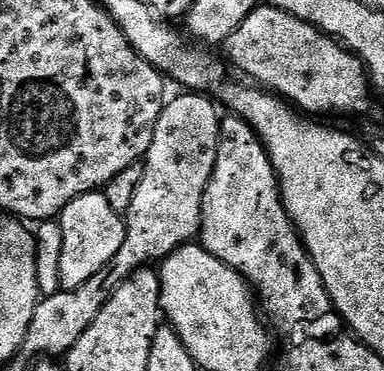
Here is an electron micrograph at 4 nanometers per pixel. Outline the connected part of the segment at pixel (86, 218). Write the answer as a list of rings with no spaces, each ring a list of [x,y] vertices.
[[[103,192],[77,196],[63,209],[57,221],[63,237],[59,285],[64,291],[76,290],[85,284],[85,280],[89,280],[89,276],[97,276],[97,272],[101,272],[101,268],[105,268],[109,260],[117,256],[117,248],[121,248],[125,240],[127,224],[124,215],[113,212]]]

